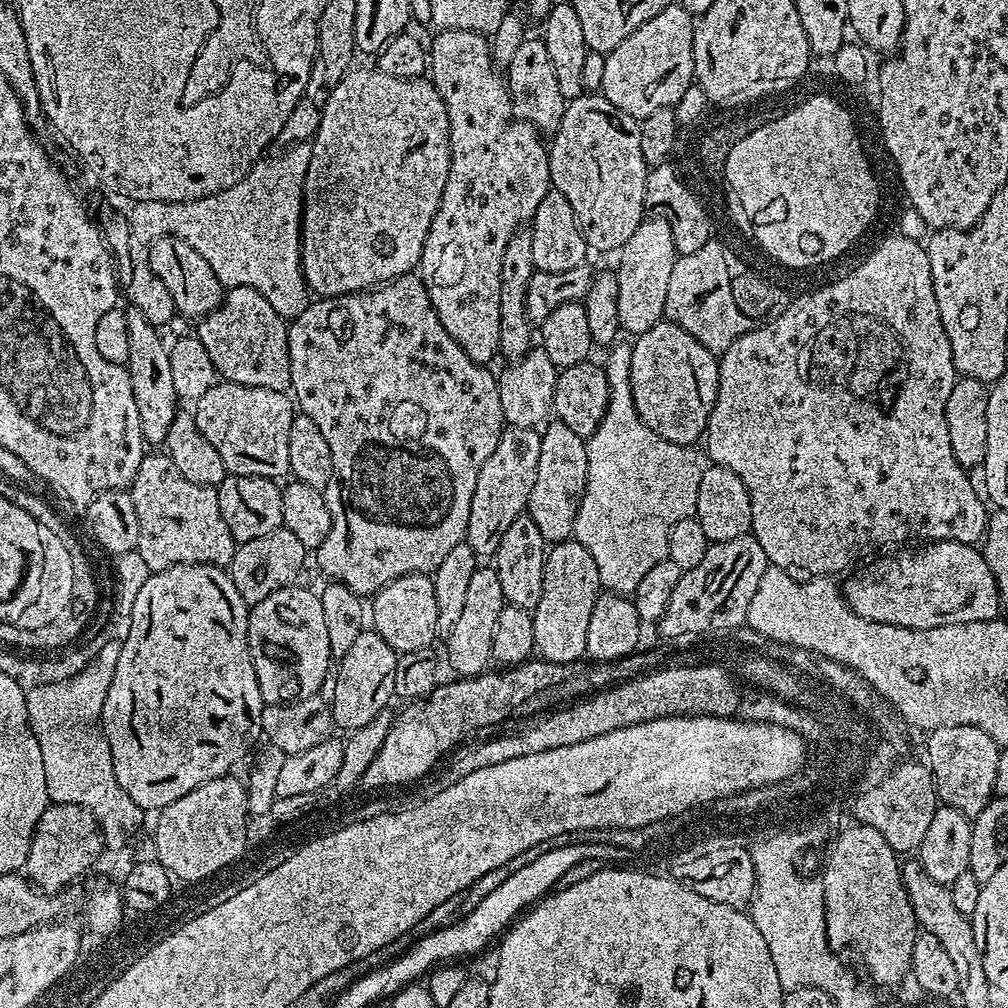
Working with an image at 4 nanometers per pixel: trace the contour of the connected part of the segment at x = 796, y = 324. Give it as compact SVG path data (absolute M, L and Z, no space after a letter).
M899 234L886 237L853 272L846 273L833 284L804 292L797 300L796 297L789 299L786 310L782 310L778 318L742 334L734 346L722 353L719 361L718 394L708 419L706 455L711 463L734 470L734 474L742 478L750 494L750 534L758 546L766 550L769 565L785 570L801 568L809 577L832 578L837 575L835 572L847 573L861 562L875 557L881 550L904 546L909 542L953 540L976 546L983 541L984 532L988 529L989 509L984 509L985 501L978 488L976 493L968 477L971 475L960 465L958 458L954 458L954 450L950 450L950 430L946 430L946 398L950 398L950 390L954 390L958 373L950 350L950 338L946 338L942 314L938 314L938 301L934 299L934 278L930 278L928 250L921 241Z

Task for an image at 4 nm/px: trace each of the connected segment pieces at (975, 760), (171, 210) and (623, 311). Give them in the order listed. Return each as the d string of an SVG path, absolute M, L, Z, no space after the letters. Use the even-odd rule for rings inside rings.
M942 726L931 729L927 735L926 763L932 774L932 781L936 783L939 803L945 808L962 810L962 814L966 814L970 818L982 814L982 810L994 796L992 791L994 770L998 768L1001 745L996 744L994 738L990 738L990 734L986 734L986 730L978 730L978 726Z
M307 142L283 149L278 154L281 156L261 158L244 175L242 182L206 198L186 202L137 200L131 205L132 212L127 213L132 239L139 243L141 240L141 245L147 246L158 238L182 238L182 242L194 246L194 250L198 250L198 254L210 262L210 270L218 274L218 282L225 289L250 286L258 290L262 298L266 298L266 302L278 310L280 316L291 318L302 314L302 310L310 303L310 289L304 281L304 267L300 261L300 221L304 219L305 184L311 153L311 143Z
M654 215L644 219L638 230L634 230L634 234L630 234L629 240L620 247L620 261L614 265L614 271L618 278L618 322L625 333L632 332L633 337L638 337L665 319L666 285L670 283L677 255L670 222Z

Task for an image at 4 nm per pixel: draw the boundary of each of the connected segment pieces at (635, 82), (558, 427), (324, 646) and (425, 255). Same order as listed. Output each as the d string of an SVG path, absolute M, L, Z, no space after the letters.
M673 2L666 10L654 14L654 18L650 18L650 22L642 22L642 26L638 26L638 30L634 30L634 34L630 34L630 38L626 38L626 42L618 42L618 46L614 46L614 50L605 55L604 61L606 71L602 74L600 92L611 104L618 106L618 110L630 114L639 122L646 118L646 114L654 114L654 110L673 107L678 102L678 98L682 98L682 94L686 94L688 87L694 83L694 17L686 10L682 10L680 3Z
M553 419L543 429L540 441L542 458L538 458L538 478L534 478L534 490L530 490L526 514L534 518L538 531L549 545L561 544L564 540L573 539L578 506L588 481L588 445L585 437L574 434L570 426L557 419Z
M300 587L278 590L270 594L270 598L262 598L262 602L251 605L248 613L248 649L254 662L254 674L258 678L258 690L265 704L292 704L296 700L317 695L324 679L325 684L329 679L330 669L334 664L330 650L330 630L326 630L326 617L322 614L319 595L308 588Z
M445 28L435 33L437 36L430 44L430 79L438 90L442 102L446 106L446 114L450 122L450 142L452 143L452 157L450 158L450 174L446 178L446 190L442 190L442 202L434 214L434 222L430 222L428 237L422 250L422 258L418 265L418 275L426 286L426 294L430 294L430 300L438 314L442 326L446 326L446 332L466 350L468 357L475 364L491 365L492 359L497 359L500 351L500 299L502 298L502 256L506 254L506 244L516 233L517 228L527 225L532 215L538 210L542 198L550 190L552 179L550 178L550 162L548 161L548 148L542 141L541 133L527 120L520 120L512 109L512 99L508 93L508 81L502 75L492 61L492 45L489 37L483 32L471 32L470 30L454 30Z

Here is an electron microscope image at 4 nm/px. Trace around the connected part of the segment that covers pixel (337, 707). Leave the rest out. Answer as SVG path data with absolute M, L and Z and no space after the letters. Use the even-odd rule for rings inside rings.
M365 630L362 634L358 634L354 646L350 646L350 650L346 650L346 654L339 657L338 667L331 681L332 696L330 695L332 722L337 729L351 730L366 726L370 718L374 718L389 707L388 703L394 700L394 670L397 655L398 653L375 630Z

